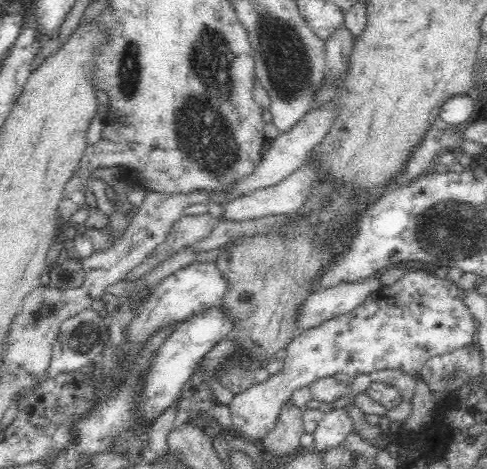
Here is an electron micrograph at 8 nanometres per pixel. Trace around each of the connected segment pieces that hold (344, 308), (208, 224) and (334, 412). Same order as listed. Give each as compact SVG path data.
M375 275L358 282L344 282L338 286L314 290L299 308L298 331L313 328L324 320L350 312L381 286L379 275Z
M208 213L183 214L172 224L166 240L156 246L136 268L132 268L124 279L129 281L141 279L172 254L206 238L214 230L214 225L214 221L212 221L212 217Z
M325 408L322 420L313 432L312 448L318 452L338 447L353 430L353 420L345 408Z

